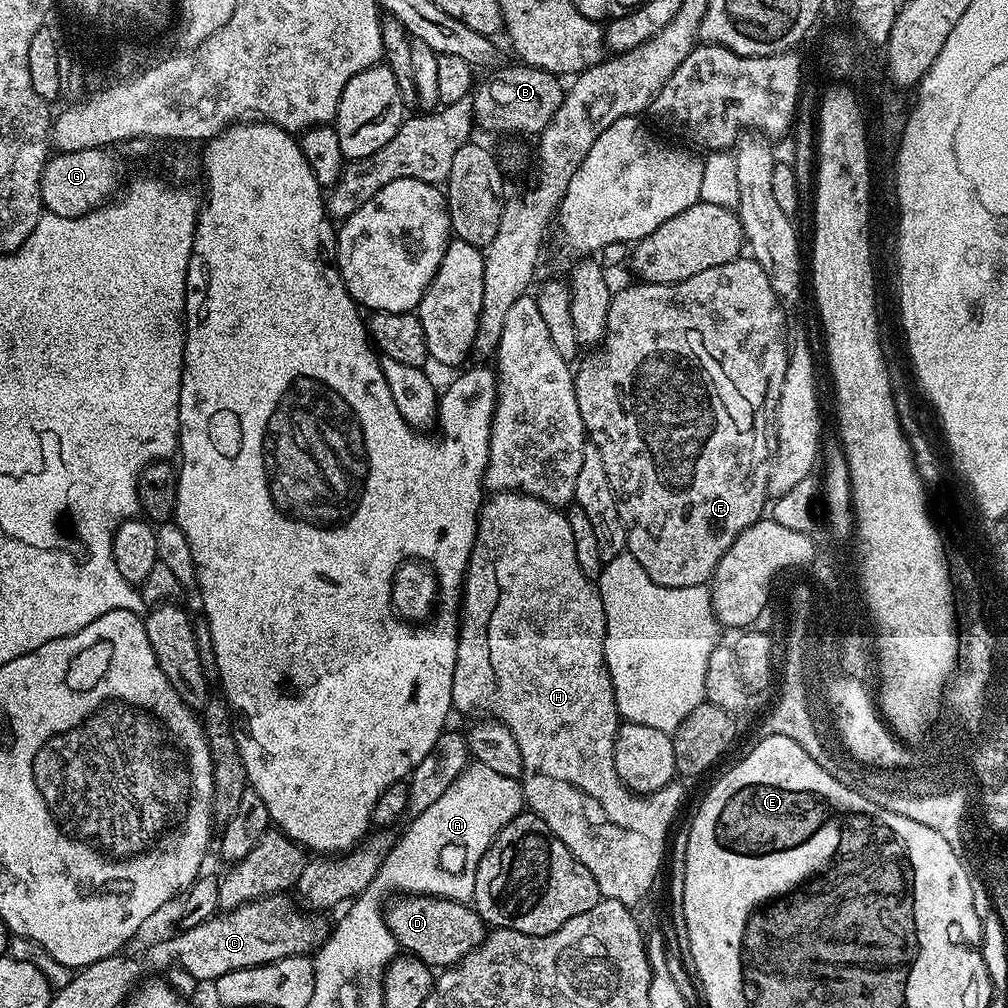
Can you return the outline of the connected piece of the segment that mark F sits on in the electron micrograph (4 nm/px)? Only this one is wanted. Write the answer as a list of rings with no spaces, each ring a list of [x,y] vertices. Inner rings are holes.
[[[751,258],[722,262],[722,266],[702,270],[702,274],[694,274],[694,278],[686,278],[677,284],[632,283],[636,284],[622,289],[621,292],[616,290],[612,293],[608,310],[608,331],[599,349],[600,357],[597,360],[588,360],[580,369],[575,369],[574,394],[578,398],[578,414],[582,414],[587,439],[598,450],[598,454],[602,454],[602,466],[606,466],[606,478],[610,478],[618,514],[626,530],[626,550],[658,586],[704,586],[711,581],[722,554],[730,550],[734,538],[738,538],[742,530],[746,530],[765,515],[764,500],[769,499],[770,441],[774,436],[776,407],[782,394],[782,382],[786,378],[788,361],[790,332],[787,327],[784,329],[785,309],[782,301],[774,294],[774,286],[770,286],[770,278],[766,278],[766,270],[762,270],[757,260]]]

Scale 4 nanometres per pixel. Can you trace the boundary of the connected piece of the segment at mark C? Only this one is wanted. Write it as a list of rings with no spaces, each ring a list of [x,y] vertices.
[[[288,894],[264,896],[227,914],[216,914],[192,929],[177,931],[177,936],[150,945],[140,964],[148,974],[164,974],[172,965],[180,964],[194,974],[197,982],[214,982],[222,974],[240,974],[260,964],[315,953],[327,940],[330,924],[315,911],[300,912],[301,905],[296,905],[290,897]]]

